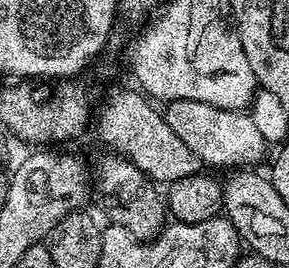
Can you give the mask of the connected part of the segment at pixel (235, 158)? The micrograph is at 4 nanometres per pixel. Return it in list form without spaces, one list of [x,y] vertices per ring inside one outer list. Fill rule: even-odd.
[[[178,100],[167,103],[164,119],[174,130],[174,136],[200,158],[201,163],[228,168],[252,168],[264,158],[266,143],[262,132],[254,125],[251,113],[238,110],[223,110],[198,100]]]

